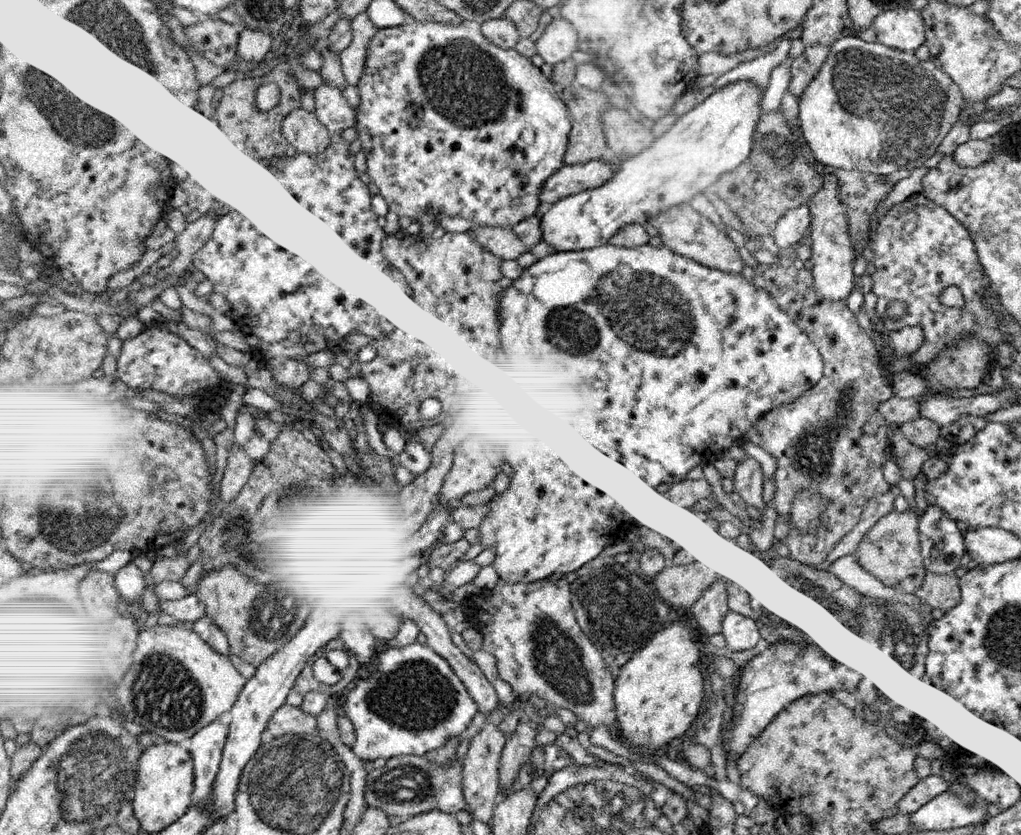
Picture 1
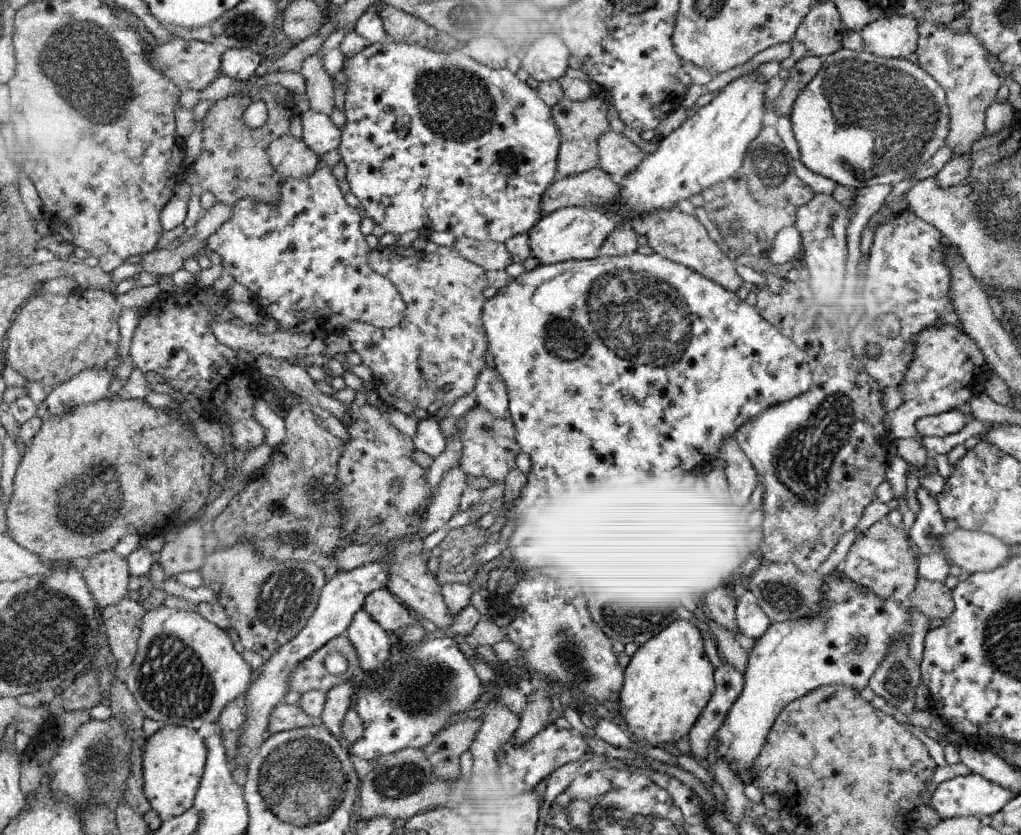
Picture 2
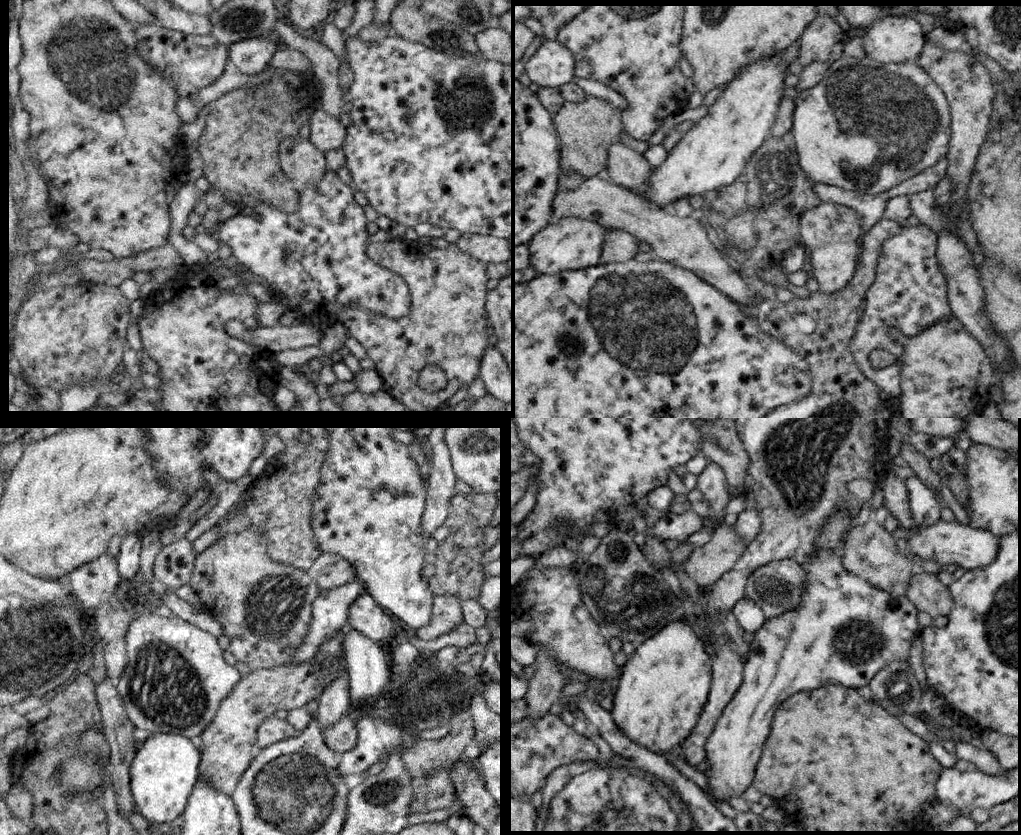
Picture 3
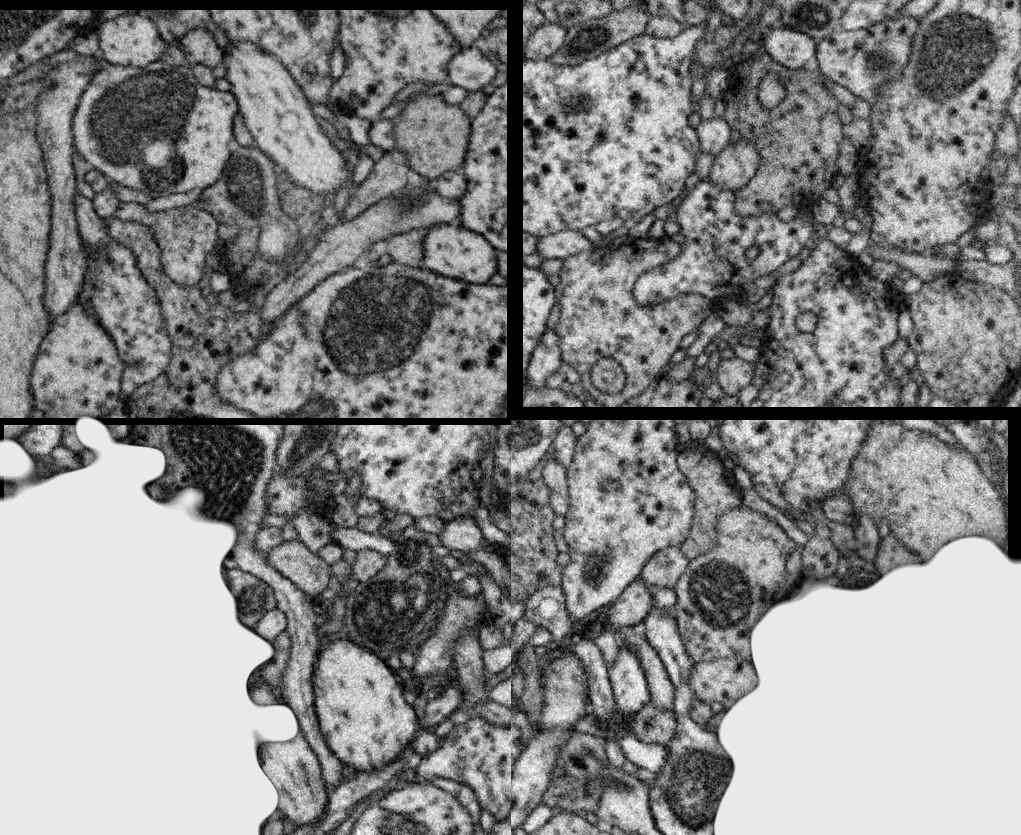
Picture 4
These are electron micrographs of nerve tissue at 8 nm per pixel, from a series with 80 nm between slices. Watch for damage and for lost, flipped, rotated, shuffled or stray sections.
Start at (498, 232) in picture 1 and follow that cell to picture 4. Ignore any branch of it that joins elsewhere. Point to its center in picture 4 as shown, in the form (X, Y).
(559, 246)

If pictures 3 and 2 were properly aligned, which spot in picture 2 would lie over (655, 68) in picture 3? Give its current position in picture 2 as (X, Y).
(651, 62)

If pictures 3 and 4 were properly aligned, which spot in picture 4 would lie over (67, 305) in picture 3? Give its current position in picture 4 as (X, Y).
(973, 301)

